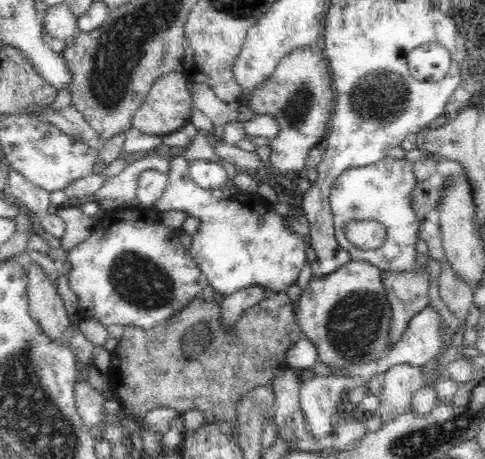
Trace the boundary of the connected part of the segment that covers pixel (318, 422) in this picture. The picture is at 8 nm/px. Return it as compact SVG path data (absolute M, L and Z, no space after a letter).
M329 375L314 376L301 383L299 399L312 438L324 440L332 435L334 422L339 419L340 395L352 380Z

